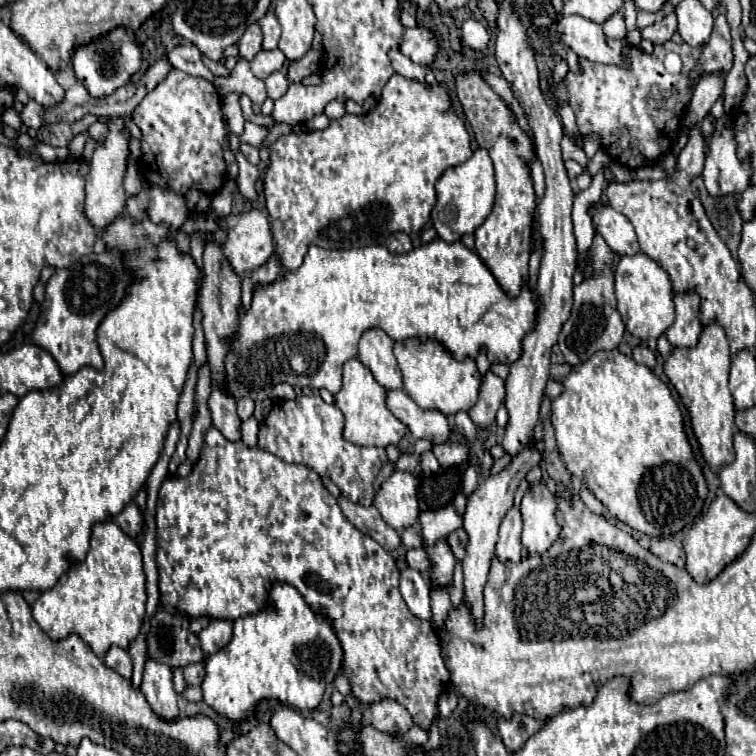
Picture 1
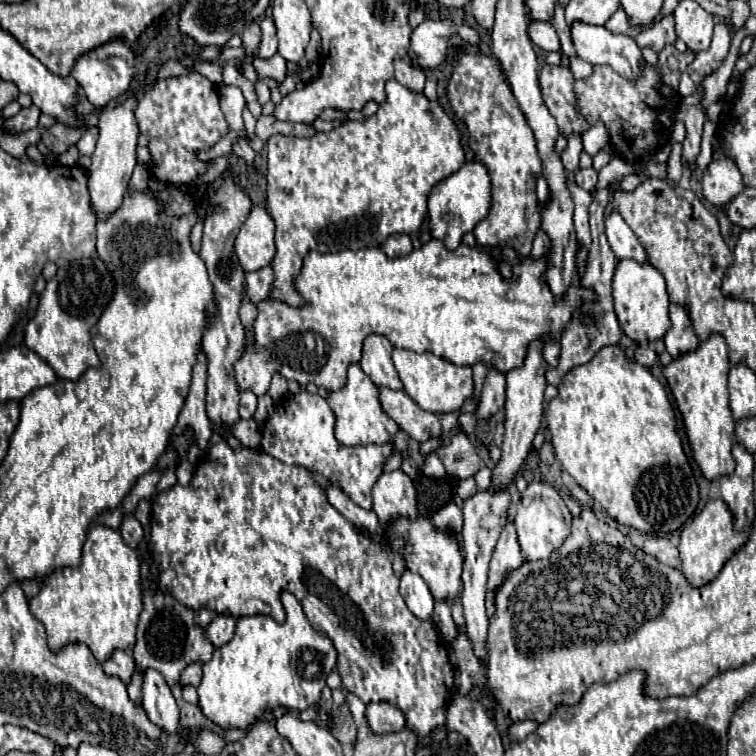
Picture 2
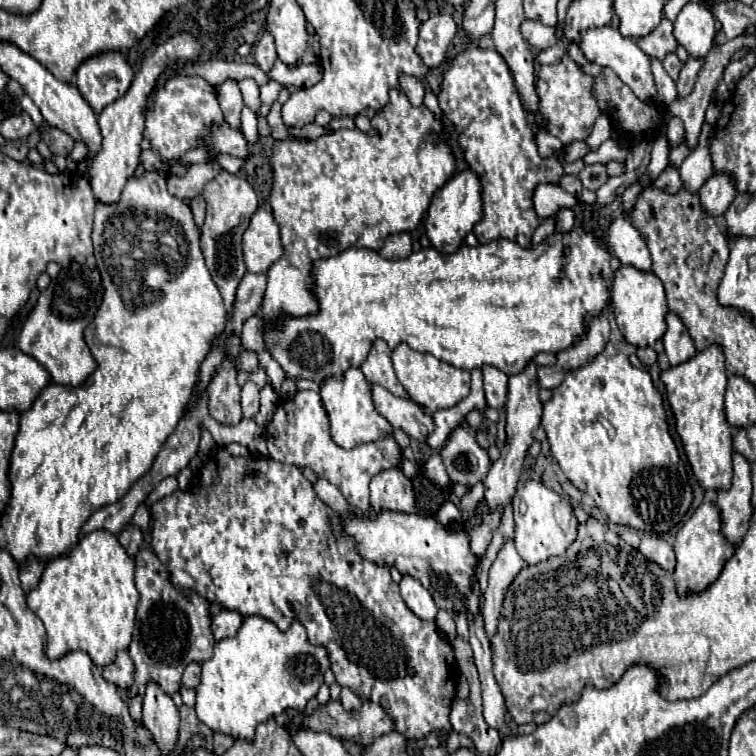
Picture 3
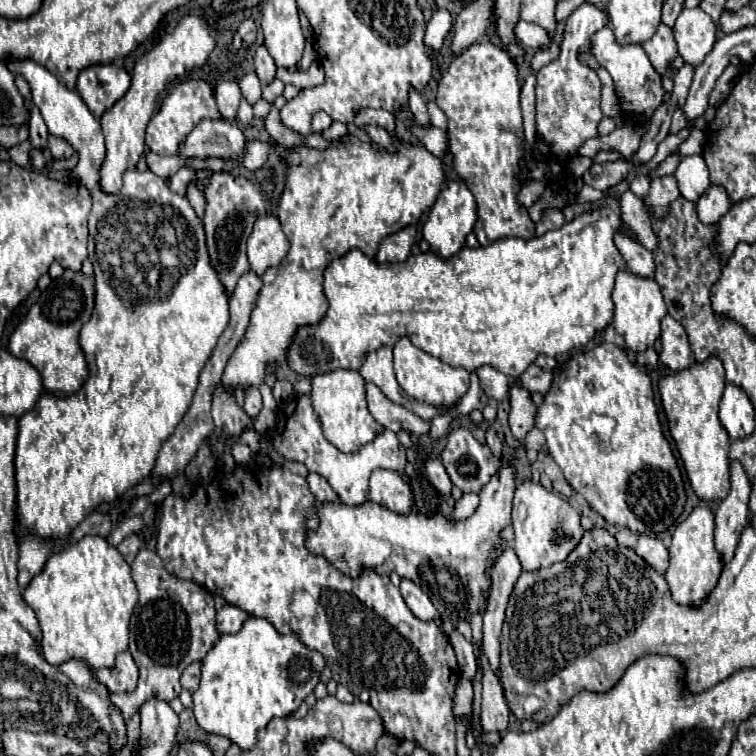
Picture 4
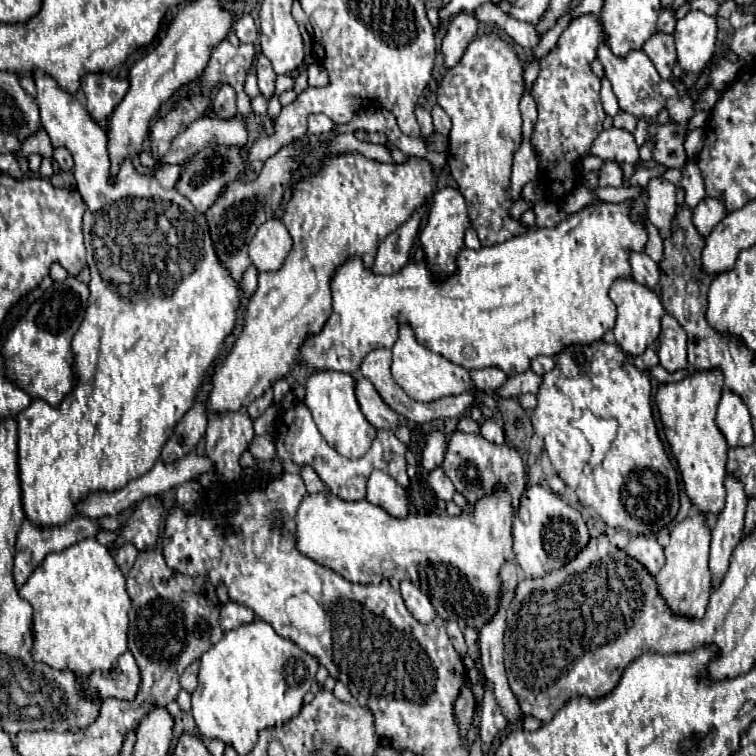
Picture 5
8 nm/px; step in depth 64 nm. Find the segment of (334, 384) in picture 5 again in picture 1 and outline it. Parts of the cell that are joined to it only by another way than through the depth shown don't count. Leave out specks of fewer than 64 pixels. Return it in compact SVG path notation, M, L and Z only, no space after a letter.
M348 360L344 364L344 382L340 392L336 394L336 406L342 410L346 418L344 426L344 436L358 444L358 446L382 446L386 448L388 444L398 444L406 432L408 426L400 422L388 408L386 408L386 394L388 390L378 384L378 380L364 368L360 360Z

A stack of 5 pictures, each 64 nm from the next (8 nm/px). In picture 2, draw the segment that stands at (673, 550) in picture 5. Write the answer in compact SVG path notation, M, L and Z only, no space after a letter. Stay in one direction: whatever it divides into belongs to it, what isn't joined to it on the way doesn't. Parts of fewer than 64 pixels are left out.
M716 498L710 500L704 510L700 514L696 514L684 528L682 528L682 536L680 536L680 558L682 558L682 572L688 578L688 582L692 586L704 586L708 582L712 582L718 572L722 570L722 566L746 544L748 536L750 536L750 526L744 528L744 532L736 532L734 530L734 516L732 512L728 512L728 504L724 504L724 500Z

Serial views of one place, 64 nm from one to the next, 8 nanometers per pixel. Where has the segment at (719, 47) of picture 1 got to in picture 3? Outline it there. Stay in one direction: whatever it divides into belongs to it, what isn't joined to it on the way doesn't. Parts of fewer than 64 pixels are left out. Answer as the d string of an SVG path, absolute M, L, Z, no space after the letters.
M688 58L688 62L684 64L684 68L680 72L680 78L676 80L676 84L678 84L678 96L686 96L694 88L696 76L698 76L698 72L700 72L702 66L704 66L704 58Z

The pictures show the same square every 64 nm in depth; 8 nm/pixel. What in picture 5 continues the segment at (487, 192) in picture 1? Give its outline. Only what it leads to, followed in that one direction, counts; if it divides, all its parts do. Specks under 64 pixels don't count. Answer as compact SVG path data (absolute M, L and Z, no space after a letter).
M442 188L436 192L432 204L430 204L430 212L428 212L428 220L424 224L424 238L422 238L422 230L420 230L420 242L424 246L426 258L430 268L434 270L434 274L438 274L440 278L450 276L456 270L456 254L464 248L464 234L470 228L470 218L468 218L468 204L462 196L460 190L456 188Z

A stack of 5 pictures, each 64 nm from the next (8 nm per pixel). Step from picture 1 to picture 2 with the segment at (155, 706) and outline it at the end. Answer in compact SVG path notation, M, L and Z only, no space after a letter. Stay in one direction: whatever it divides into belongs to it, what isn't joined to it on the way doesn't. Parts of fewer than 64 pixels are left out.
M154 668L144 672L144 686L142 686L142 704L150 720L166 732L176 732L178 728L178 706L166 684L164 676Z

